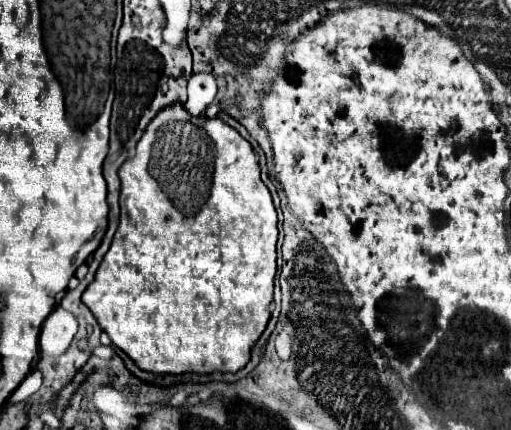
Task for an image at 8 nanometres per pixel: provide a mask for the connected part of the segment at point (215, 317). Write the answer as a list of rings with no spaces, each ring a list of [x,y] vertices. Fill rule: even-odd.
[[[181,103],[165,107],[159,115],[149,123],[141,141],[137,143],[135,155],[129,157],[121,169],[121,223],[113,237],[113,243],[99,265],[93,283],[83,293],[83,303],[99,321],[101,329],[109,335],[113,345],[125,351],[139,369],[149,371],[153,375],[211,375],[215,371],[221,373],[237,373],[243,369],[251,357],[251,347],[257,343],[261,333],[269,321],[269,305],[273,301],[273,279],[277,273],[277,211],[271,199],[267,185],[259,177],[259,163],[249,145],[233,127],[223,123],[219,117],[191,117]]]

